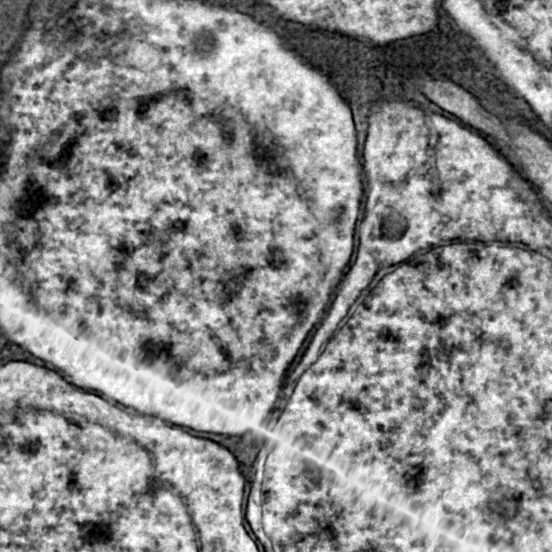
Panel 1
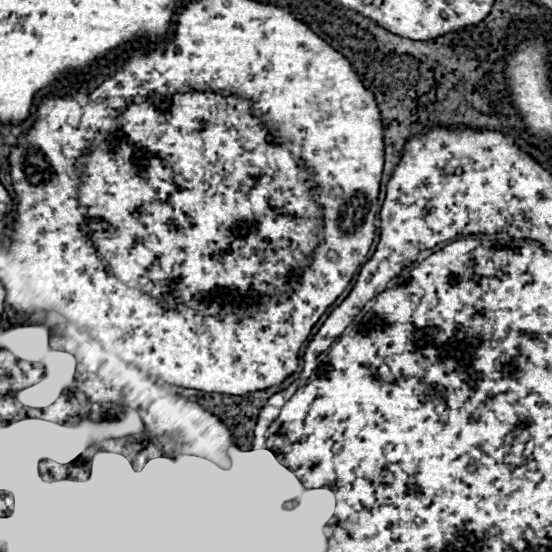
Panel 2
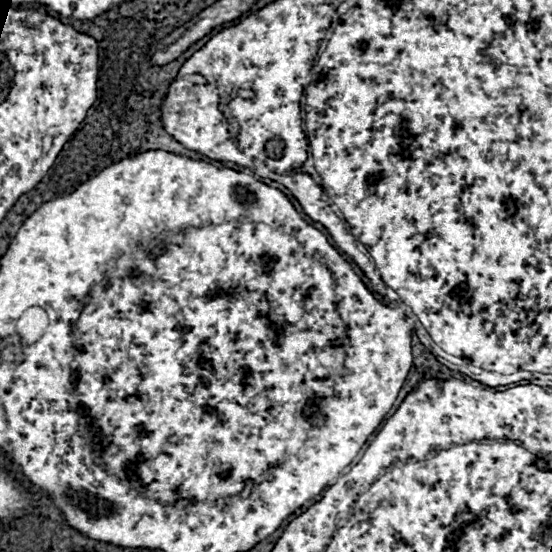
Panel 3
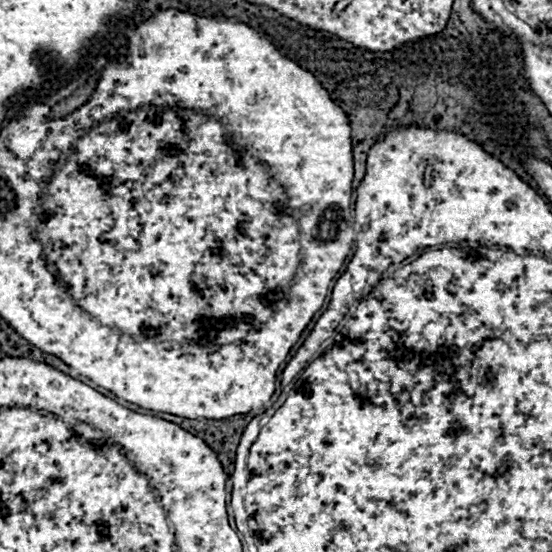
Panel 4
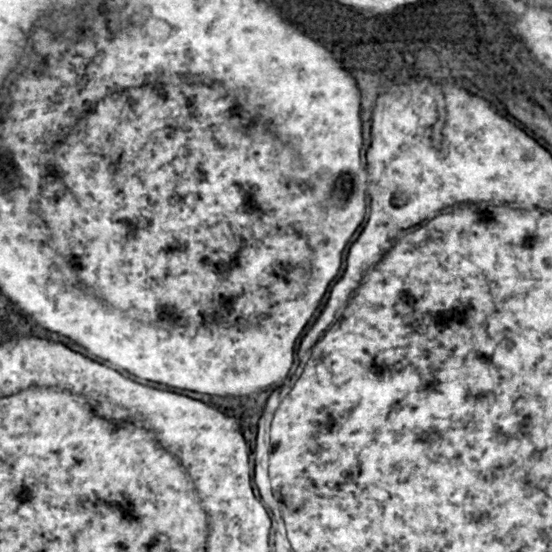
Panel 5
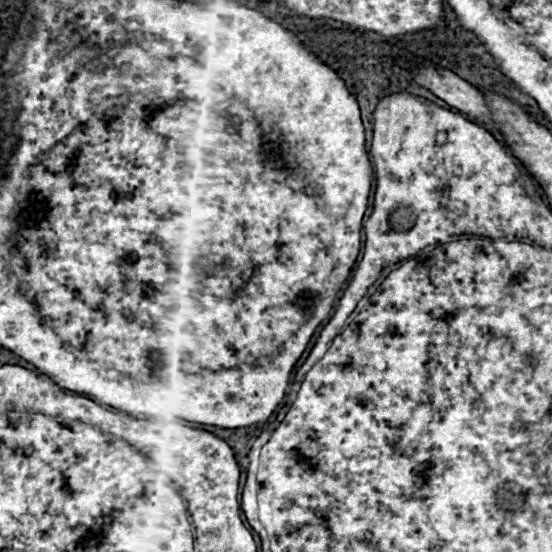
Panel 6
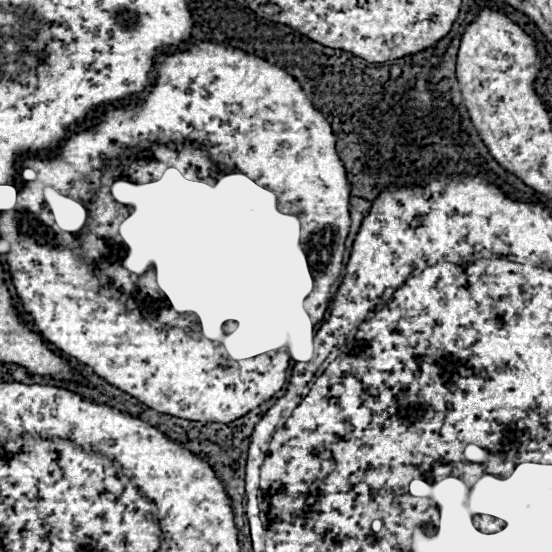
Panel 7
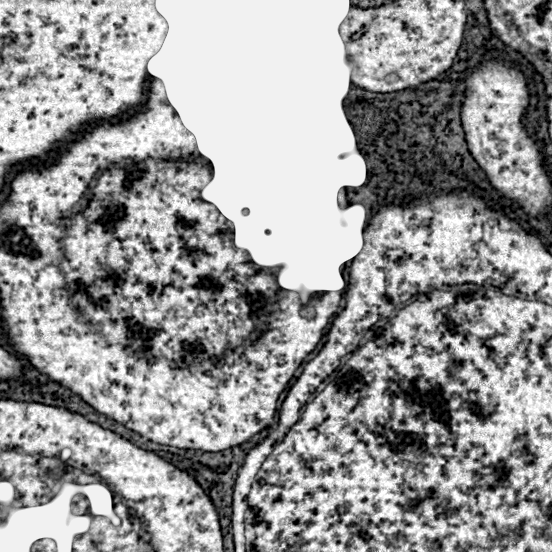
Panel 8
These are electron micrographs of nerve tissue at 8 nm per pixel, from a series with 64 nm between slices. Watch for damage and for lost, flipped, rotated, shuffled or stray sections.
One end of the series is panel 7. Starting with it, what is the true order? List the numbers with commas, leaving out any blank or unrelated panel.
7, 8, 2, 4, 5, 3, 1, 6

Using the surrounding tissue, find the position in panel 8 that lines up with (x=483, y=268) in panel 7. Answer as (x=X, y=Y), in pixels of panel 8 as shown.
(x=477, y=302)

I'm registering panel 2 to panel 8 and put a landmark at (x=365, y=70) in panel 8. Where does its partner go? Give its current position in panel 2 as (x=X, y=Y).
(x=401, y=18)

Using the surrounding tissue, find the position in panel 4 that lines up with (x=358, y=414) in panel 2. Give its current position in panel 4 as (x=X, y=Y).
(x=339, y=432)

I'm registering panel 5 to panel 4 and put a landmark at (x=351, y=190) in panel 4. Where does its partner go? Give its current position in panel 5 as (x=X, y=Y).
(x=360, y=157)

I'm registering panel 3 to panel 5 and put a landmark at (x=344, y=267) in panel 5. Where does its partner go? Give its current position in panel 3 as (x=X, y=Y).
(x=322, y=227)

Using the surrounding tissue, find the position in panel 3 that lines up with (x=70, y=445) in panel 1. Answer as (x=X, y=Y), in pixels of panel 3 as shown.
(x=366, y=530)

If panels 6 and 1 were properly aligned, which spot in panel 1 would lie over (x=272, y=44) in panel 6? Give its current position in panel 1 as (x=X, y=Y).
(x=265, y=48)

